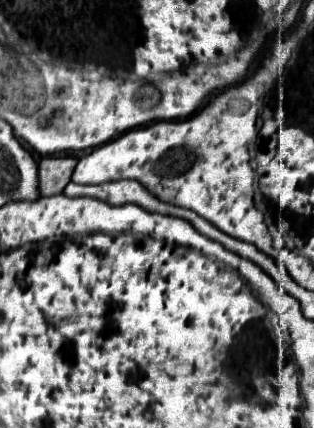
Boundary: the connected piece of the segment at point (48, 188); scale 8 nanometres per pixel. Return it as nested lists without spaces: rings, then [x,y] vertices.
[[[44,157],[40,161],[40,195],[50,197],[64,191],[76,167],[76,157]]]

